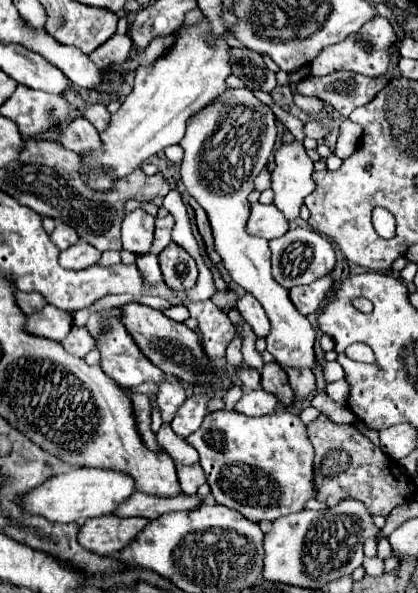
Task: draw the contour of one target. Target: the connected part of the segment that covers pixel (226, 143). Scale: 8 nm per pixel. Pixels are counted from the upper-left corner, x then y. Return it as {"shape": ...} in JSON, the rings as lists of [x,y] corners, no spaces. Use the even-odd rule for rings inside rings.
{"shape":[[[226,88],[218,98],[214,98],[208,106],[204,106],[196,116],[188,120],[186,136],[178,142],[184,148],[182,168],[180,176],[188,190],[188,194],[206,210],[212,234],[214,234],[214,250],[222,258],[224,268],[228,270],[230,278],[242,286],[248,294],[252,294],[262,308],[266,310],[272,332],[266,338],[268,352],[278,360],[280,366],[294,366],[294,368],[312,368],[314,366],[314,328],[302,316],[296,312],[296,306],[292,306],[292,300],[288,300],[288,290],[280,288],[276,280],[272,280],[270,272],[270,252],[268,252],[268,240],[250,236],[246,232],[246,222],[250,216],[250,202],[246,200],[248,194],[254,190],[254,178],[264,170],[276,142],[276,118],[268,106],[264,106],[248,88]]]}

